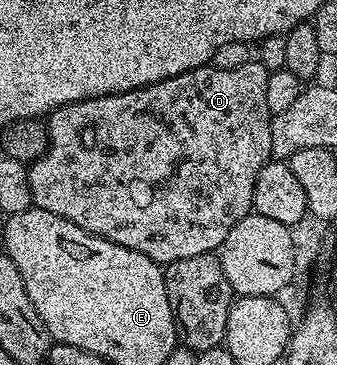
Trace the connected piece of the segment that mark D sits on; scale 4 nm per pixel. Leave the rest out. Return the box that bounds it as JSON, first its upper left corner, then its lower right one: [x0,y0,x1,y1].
[27,61,272,265]

